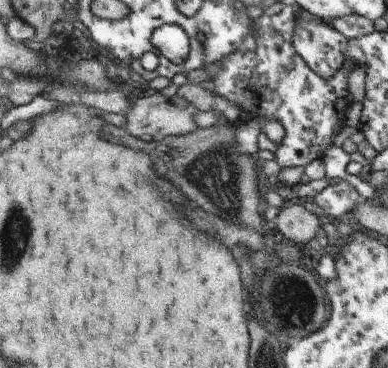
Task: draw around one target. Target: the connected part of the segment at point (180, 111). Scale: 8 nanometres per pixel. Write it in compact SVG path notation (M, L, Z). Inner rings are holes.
M156 91L152 96L141 98L134 110L127 115L125 129L131 135L184 136L199 130L195 115L200 107L192 104L185 96L177 93L172 98Z

